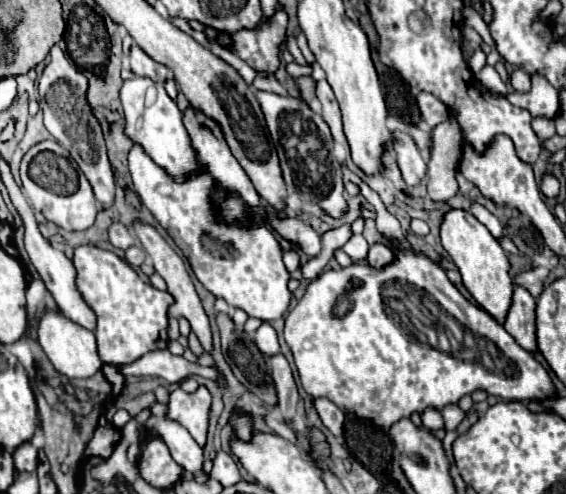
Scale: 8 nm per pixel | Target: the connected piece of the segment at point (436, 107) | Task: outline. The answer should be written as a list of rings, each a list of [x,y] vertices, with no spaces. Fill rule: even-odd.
[[[420,93],[420,97],[416,97],[416,103],[420,109],[422,121],[428,123],[430,127],[436,127],[450,117],[450,111],[446,109],[446,105],[438,101],[432,93]]]

